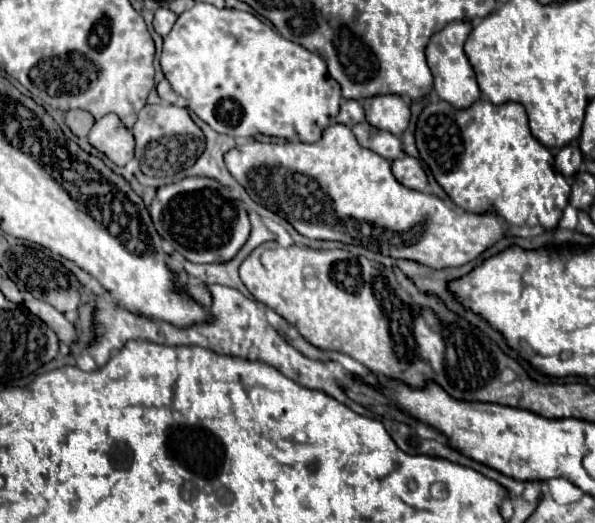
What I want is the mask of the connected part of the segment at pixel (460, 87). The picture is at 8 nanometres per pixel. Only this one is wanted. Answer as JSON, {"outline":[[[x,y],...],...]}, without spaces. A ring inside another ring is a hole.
{"outline":[[[466,21],[450,23],[440,33],[432,35],[428,49],[426,49],[428,65],[430,65],[432,75],[434,75],[434,91],[438,93],[440,99],[452,103],[452,107],[456,107],[456,109],[470,107],[472,103],[476,103],[480,99],[476,73],[474,73],[474,69],[464,53],[464,41],[468,39],[468,33],[470,33],[470,23],[466,23]]]}

